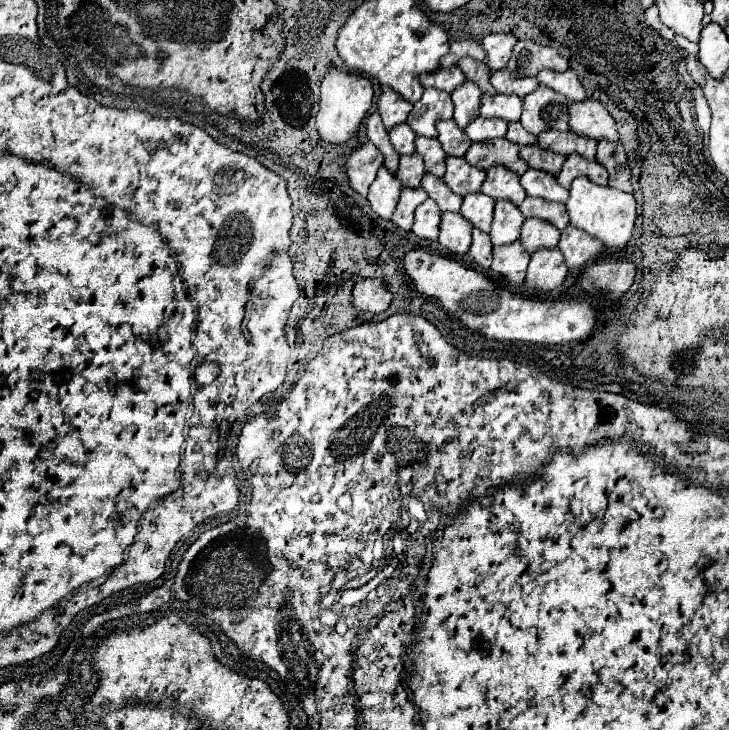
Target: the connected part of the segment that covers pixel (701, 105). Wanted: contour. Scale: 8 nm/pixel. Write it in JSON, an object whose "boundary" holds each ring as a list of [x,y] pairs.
{"boundary":[[[695,83],[694,86],[695,109],[697,124],[707,134],[711,124],[711,111],[701,90],[701,86]]]}

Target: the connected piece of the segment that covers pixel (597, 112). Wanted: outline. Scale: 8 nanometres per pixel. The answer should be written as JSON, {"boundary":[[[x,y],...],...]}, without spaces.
{"boundary":[[[593,98],[569,104],[569,128],[577,134],[583,134],[595,140],[599,138],[607,138],[611,142],[619,140],[615,120],[607,112],[607,108]]]}

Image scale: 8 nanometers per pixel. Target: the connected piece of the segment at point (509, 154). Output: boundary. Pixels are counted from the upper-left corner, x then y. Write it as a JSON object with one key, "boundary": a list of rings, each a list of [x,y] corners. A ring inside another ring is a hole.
{"boundary":[[[507,138],[471,144],[465,158],[469,164],[483,168],[483,170],[487,170],[495,164],[505,164],[509,170],[513,170],[517,174],[523,174],[527,170],[525,160],[519,158],[519,146],[509,142]]]}

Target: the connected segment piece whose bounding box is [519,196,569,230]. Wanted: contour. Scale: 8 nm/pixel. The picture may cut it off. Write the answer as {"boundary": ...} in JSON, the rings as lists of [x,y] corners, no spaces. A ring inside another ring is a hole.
{"boundary":[[[527,196],[523,200],[523,204],[519,206],[519,210],[523,212],[525,218],[531,218],[531,216],[541,218],[541,220],[553,224],[559,230],[563,230],[565,224],[569,224],[569,216],[567,216],[565,204],[557,204],[557,202],[549,202],[549,200]]]}

